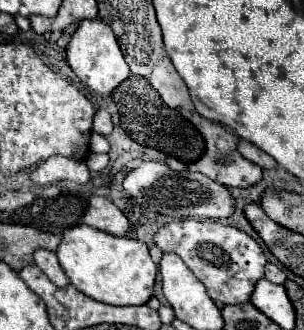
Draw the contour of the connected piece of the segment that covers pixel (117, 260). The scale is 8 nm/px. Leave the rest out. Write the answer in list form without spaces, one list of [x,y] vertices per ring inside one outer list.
[[[75,225],[63,231],[57,259],[71,283],[95,301],[109,305],[145,305],[153,295],[157,267],[143,241],[115,237],[89,225]]]

